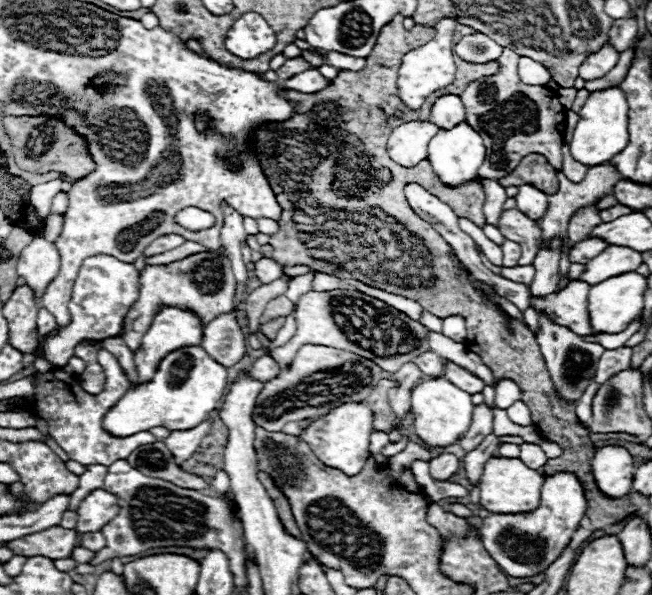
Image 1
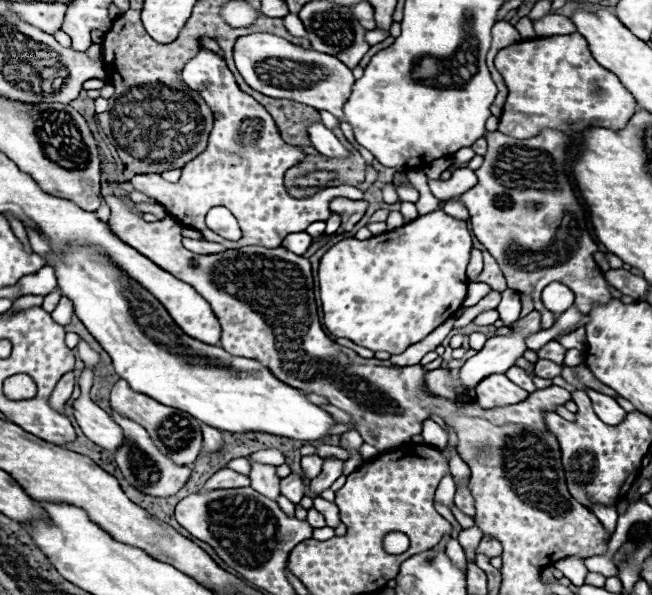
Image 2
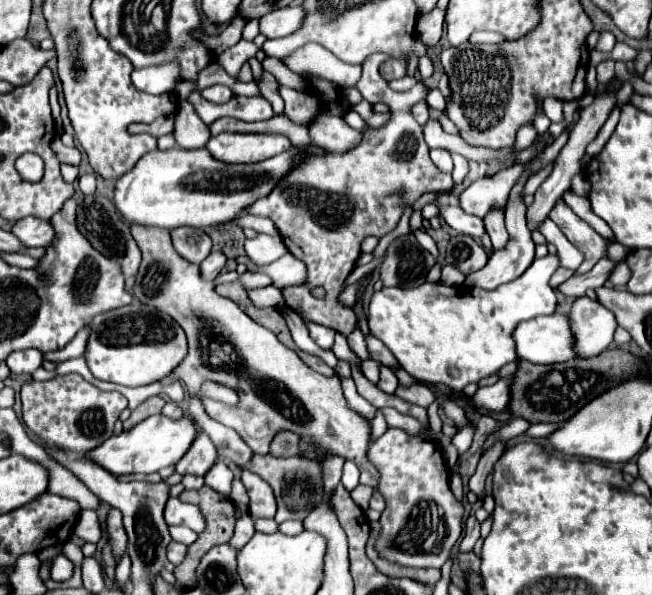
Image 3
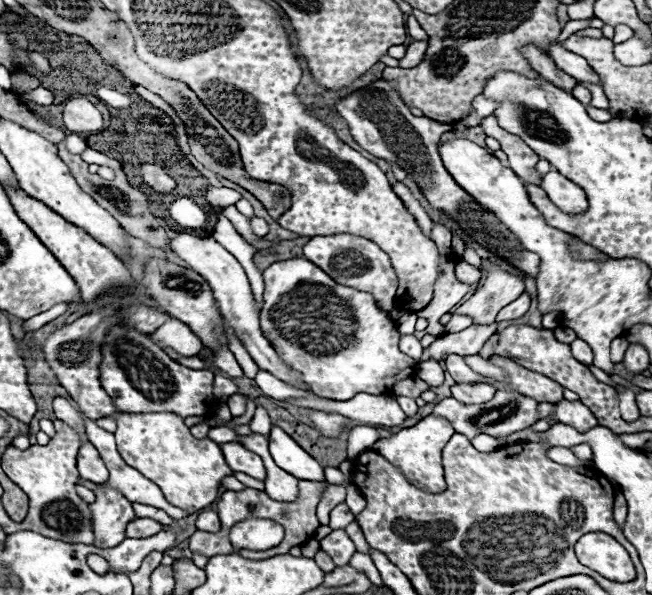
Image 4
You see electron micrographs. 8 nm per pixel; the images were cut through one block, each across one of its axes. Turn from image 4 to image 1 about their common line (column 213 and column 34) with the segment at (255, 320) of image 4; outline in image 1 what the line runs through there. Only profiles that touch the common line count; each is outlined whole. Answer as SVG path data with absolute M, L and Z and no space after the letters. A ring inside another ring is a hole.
M34 238L30 242L30 246L26 246L22 250L16 270L40 298L44 294L46 286L50 284L50 280L60 270L58 248L44 238Z

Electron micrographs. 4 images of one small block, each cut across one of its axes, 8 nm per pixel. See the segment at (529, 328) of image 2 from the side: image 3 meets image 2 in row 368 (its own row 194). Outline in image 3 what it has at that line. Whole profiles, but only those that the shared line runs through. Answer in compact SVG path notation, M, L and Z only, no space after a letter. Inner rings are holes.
M512 166L508 170L502 170L494 178L480 178L472 182L462 194L460 194L460 208L468 214L476 214L478 218L484 218L488 210L494 204L504 204L504 200L510 194L510 188L518 180L516 176L522 174L522 166Z

